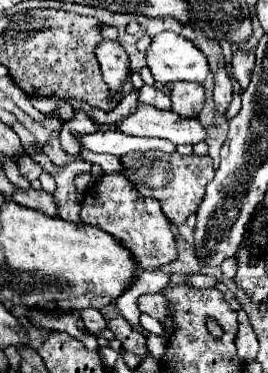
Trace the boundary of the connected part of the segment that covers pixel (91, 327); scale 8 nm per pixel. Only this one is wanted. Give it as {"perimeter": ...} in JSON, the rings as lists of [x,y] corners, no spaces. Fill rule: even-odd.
{"perimeter":[[[83,309],[81,311],[81,319],[83,319],[87,331],[93,333],[93,335],[101,333],[103,329],[107,329],[107,321],[103,319],[103,313],[97,311],[97,309]]]}

